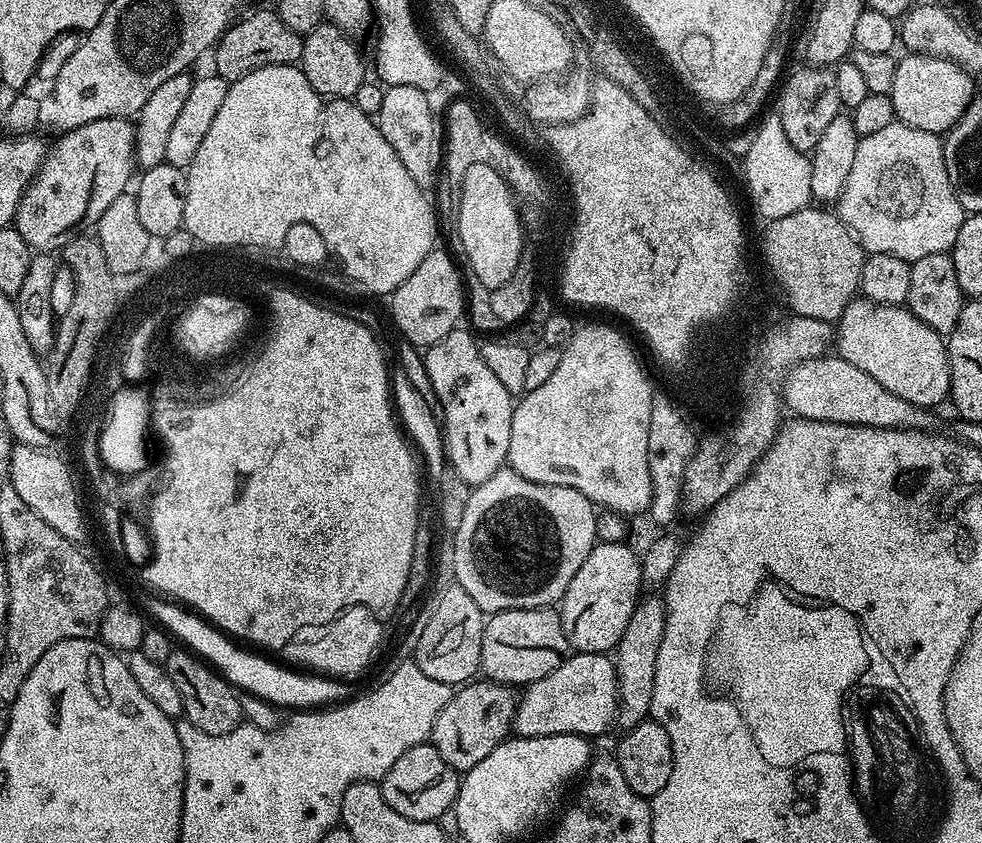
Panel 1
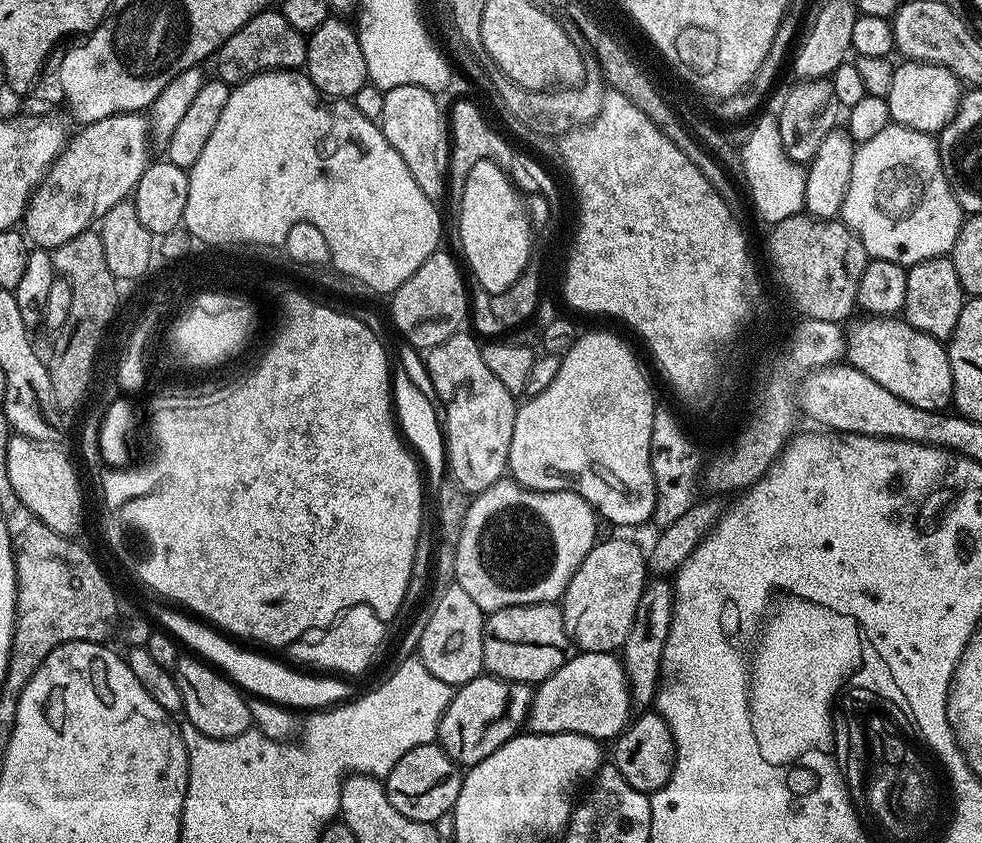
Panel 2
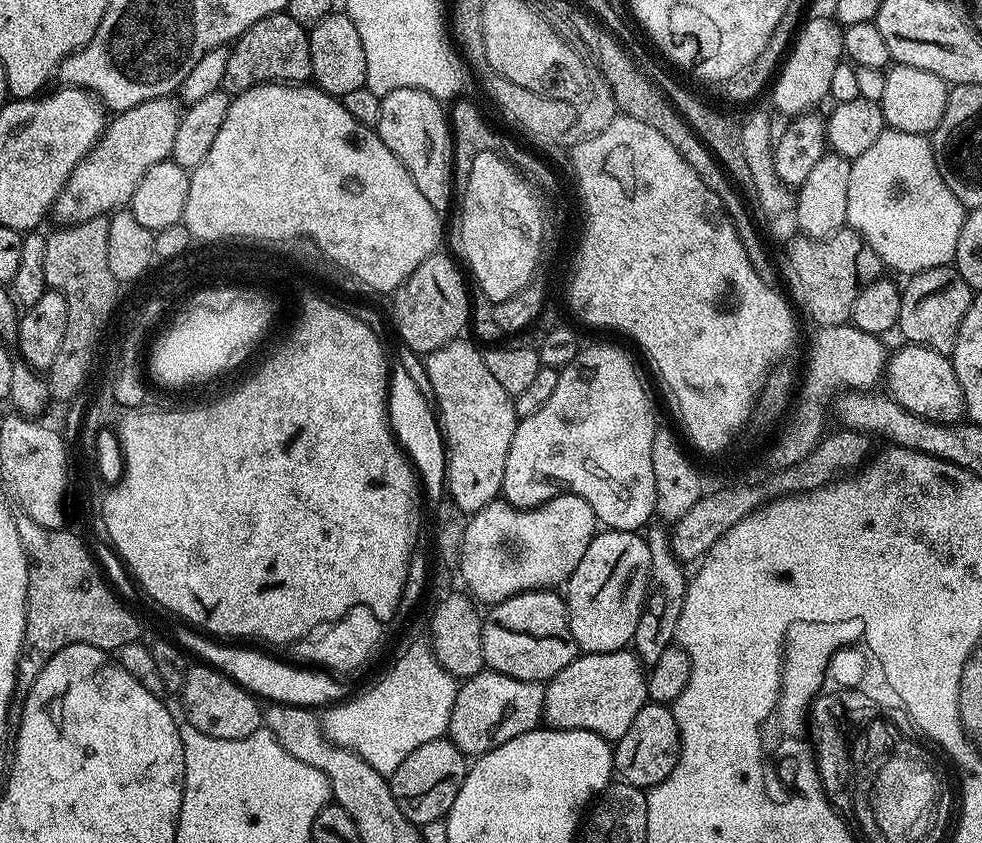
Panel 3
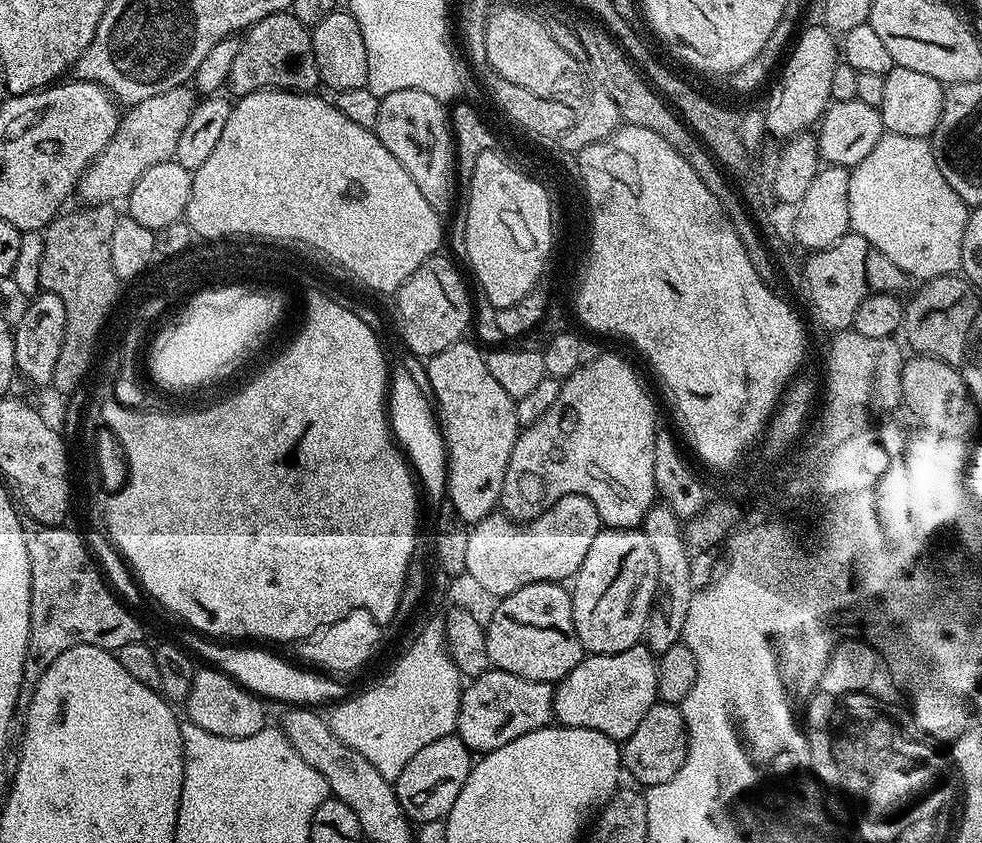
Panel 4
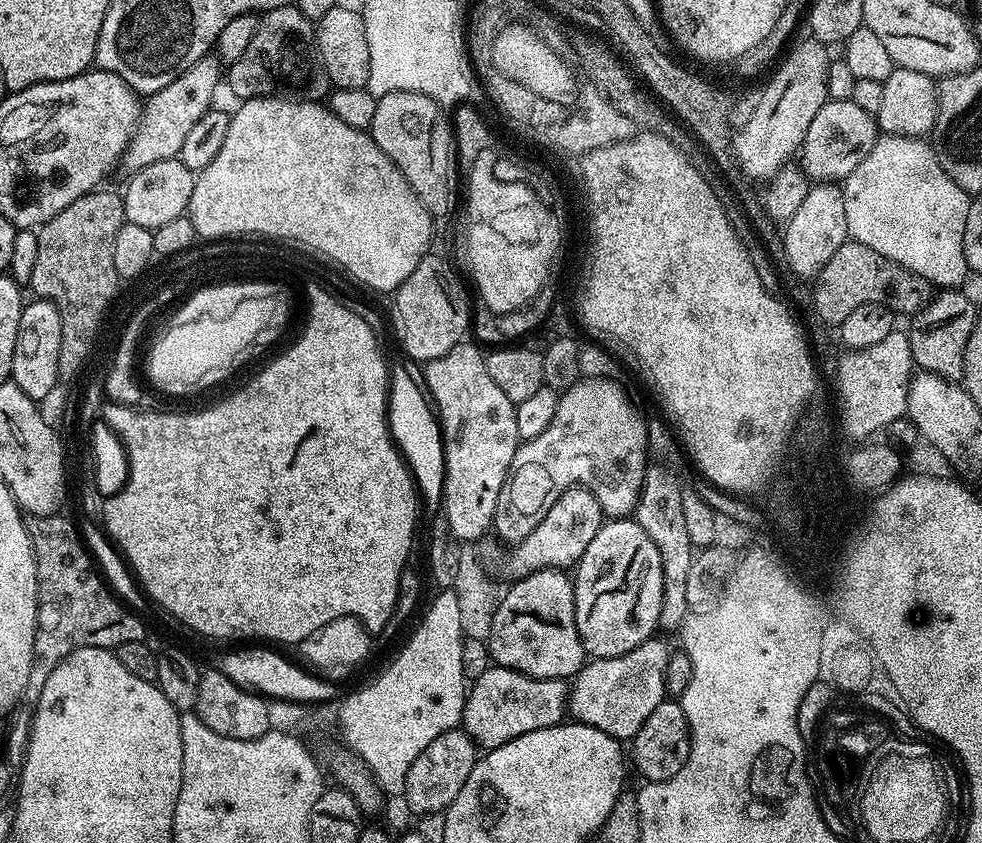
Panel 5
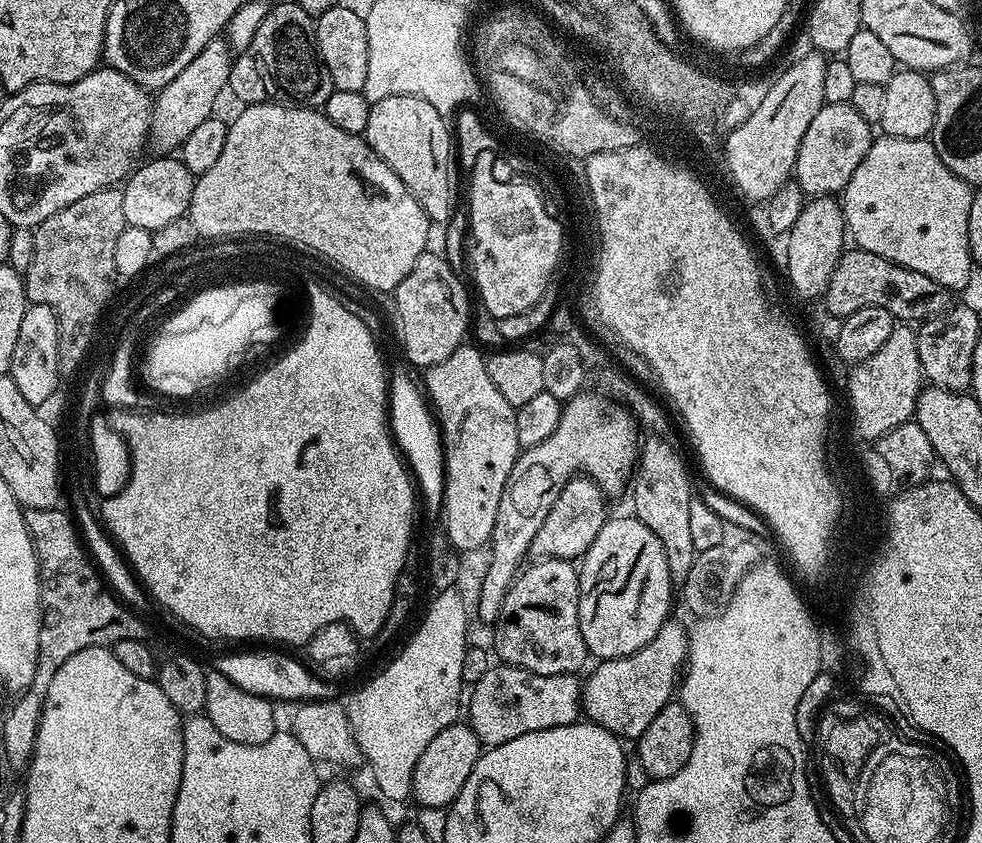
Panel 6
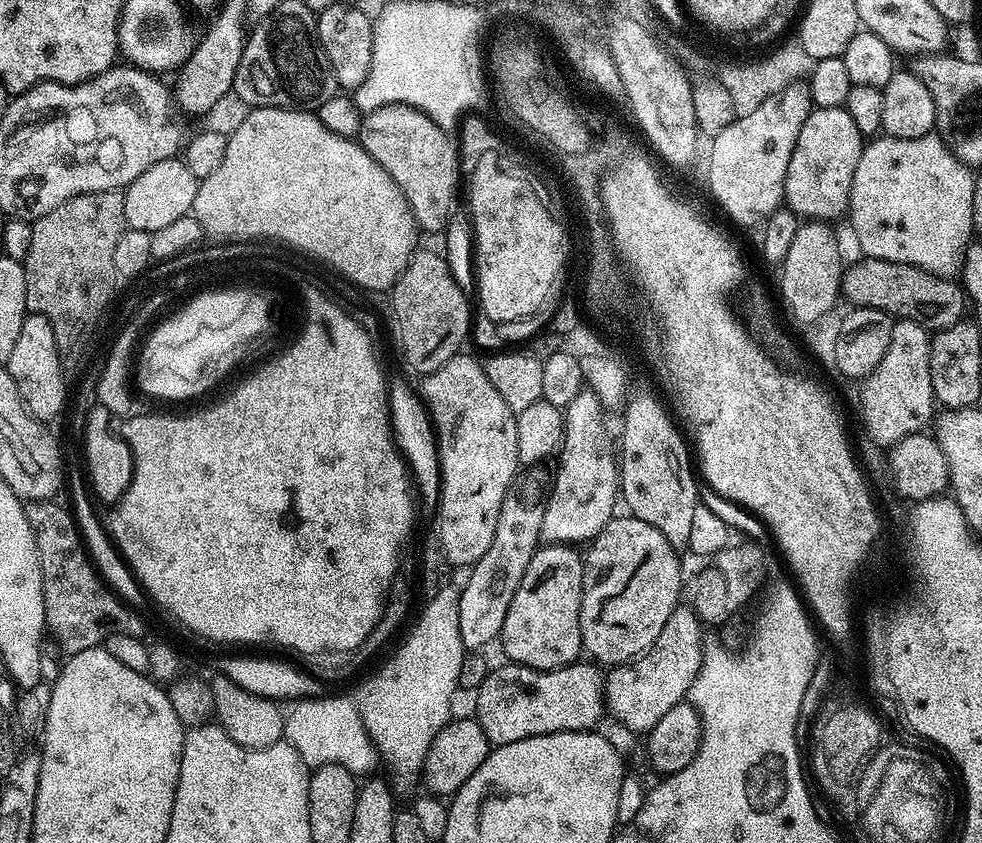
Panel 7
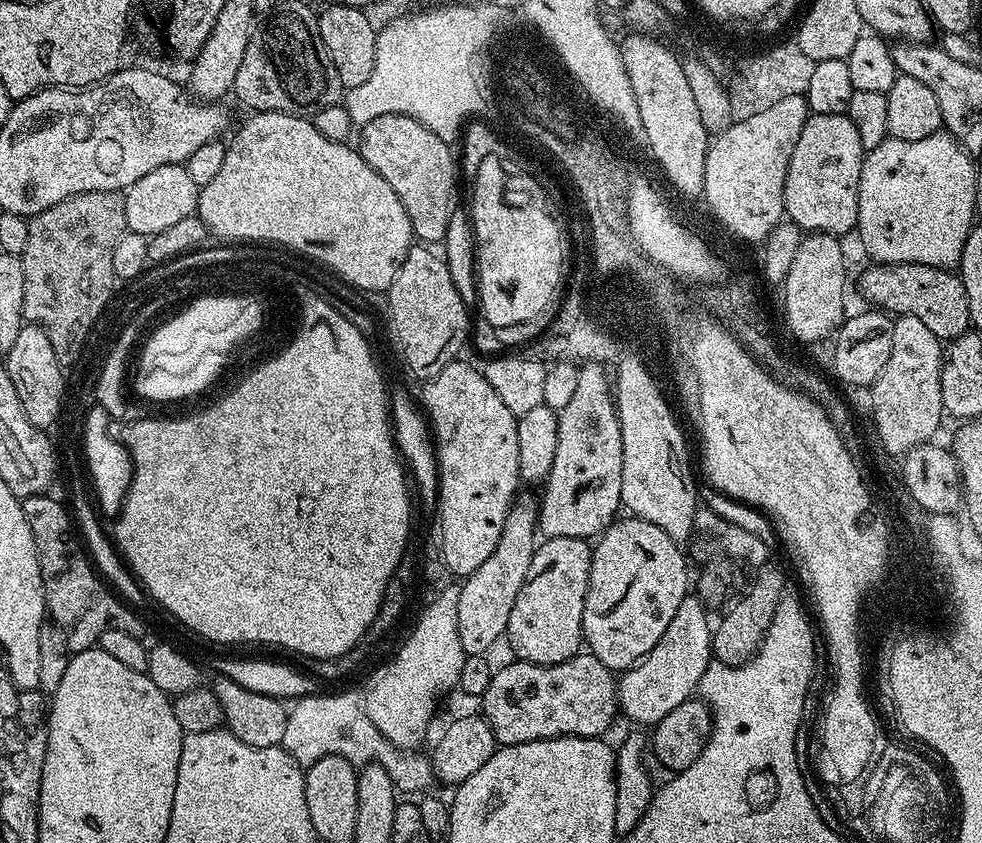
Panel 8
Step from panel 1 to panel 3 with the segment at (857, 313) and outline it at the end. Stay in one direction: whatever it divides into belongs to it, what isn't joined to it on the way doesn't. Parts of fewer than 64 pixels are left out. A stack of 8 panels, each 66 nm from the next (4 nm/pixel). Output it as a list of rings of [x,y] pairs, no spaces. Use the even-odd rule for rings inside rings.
[[[905,343],[904,348],[887,357],[887,391],[892,399],[906,410],[939,424],[955,424],[965,415],[962,386],[956,377],[951,359],[943,352],[935,352],[917,344]]]

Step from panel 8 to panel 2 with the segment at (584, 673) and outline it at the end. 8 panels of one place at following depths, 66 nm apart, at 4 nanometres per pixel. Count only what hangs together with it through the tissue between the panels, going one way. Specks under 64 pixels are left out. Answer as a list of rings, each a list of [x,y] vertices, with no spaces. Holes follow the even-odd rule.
[[[481,674],[459,685],[452,693],[444,717],[440,719],[440,747],[453,762],[461,766],[471,766],[482,762],[482,758],[490,758],[498,746],[510,742],[525,727],[532,694],[533,689],[529,685],[499,680],[491,674]]]

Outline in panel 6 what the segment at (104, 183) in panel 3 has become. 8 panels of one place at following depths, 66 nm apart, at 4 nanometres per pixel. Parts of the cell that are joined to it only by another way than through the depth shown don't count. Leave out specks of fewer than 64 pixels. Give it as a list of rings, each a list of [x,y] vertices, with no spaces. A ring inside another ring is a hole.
[[[220,38],[214,39],[204,47],[202,54],[198,54],[198,58],[194,58],[194,62],[190,62],[190,66],[186,66],[186,70],[182,70],[182,74],[178,74],[178,78],[174,78],[174,82],[155,93],[152,101],[152,125],[148,128],[147,138],[150,148],[152,144],[153,153],[175,153],[186,142],[186,138],[194,134],[197,126],[213,119],[216,99],[225,95],[228,87],[233,59],[227,43]]]

